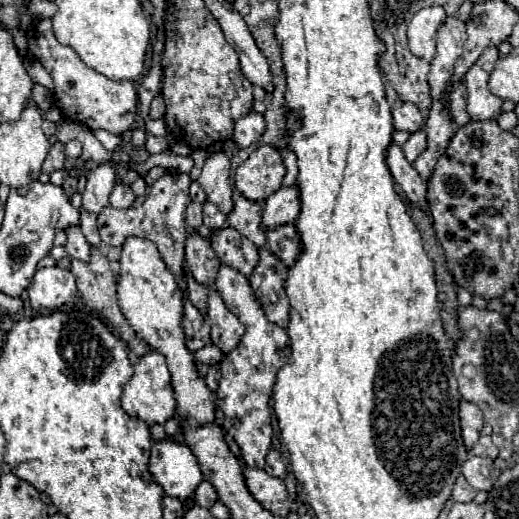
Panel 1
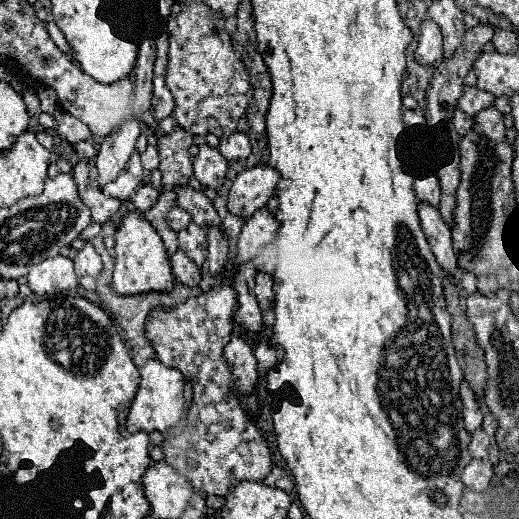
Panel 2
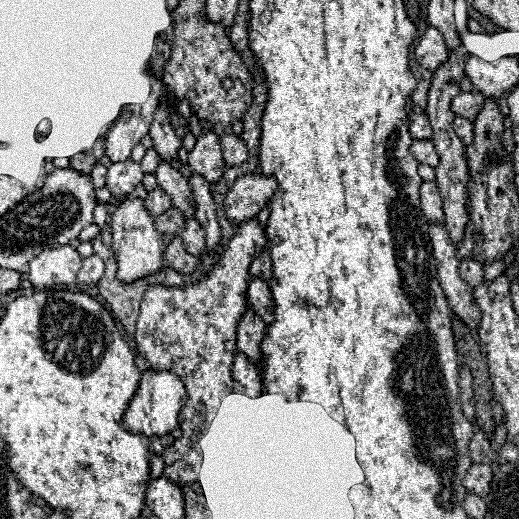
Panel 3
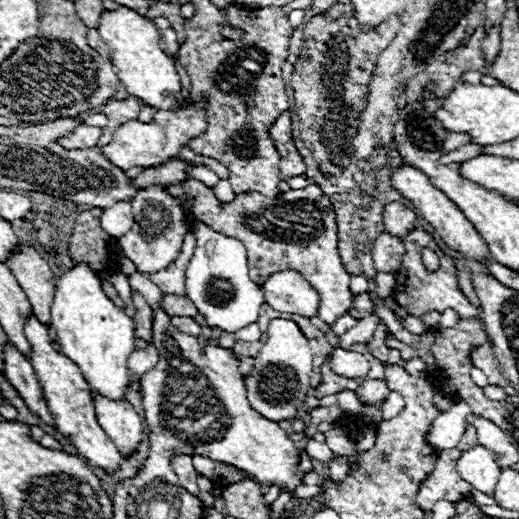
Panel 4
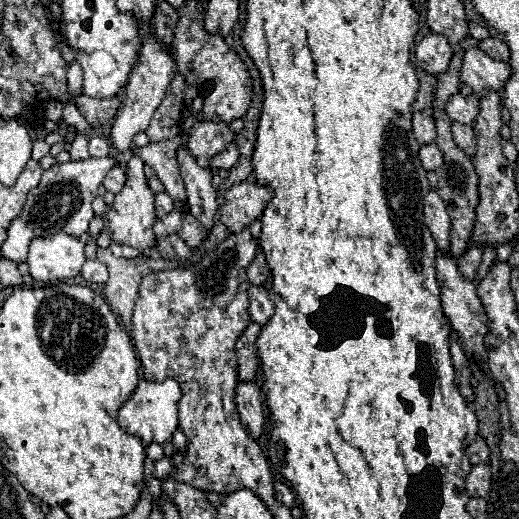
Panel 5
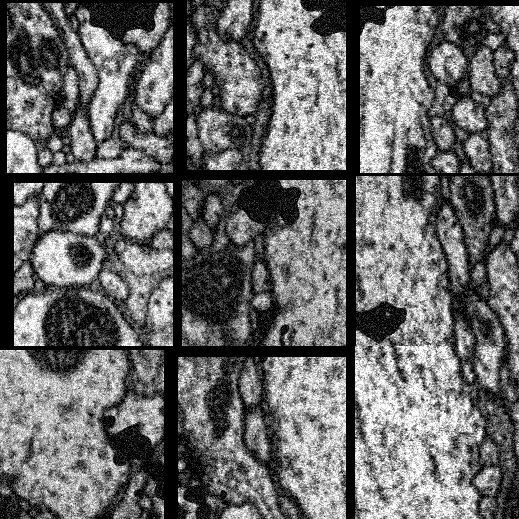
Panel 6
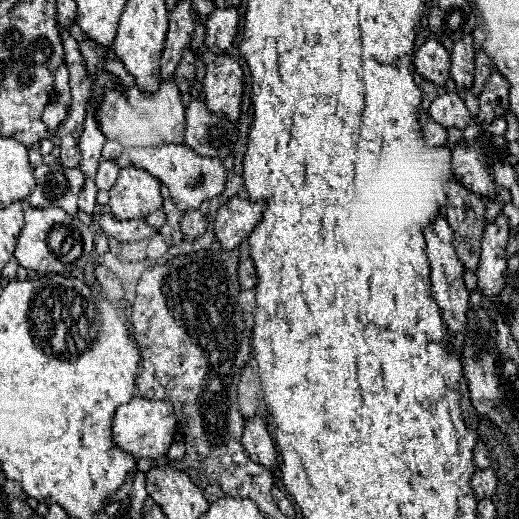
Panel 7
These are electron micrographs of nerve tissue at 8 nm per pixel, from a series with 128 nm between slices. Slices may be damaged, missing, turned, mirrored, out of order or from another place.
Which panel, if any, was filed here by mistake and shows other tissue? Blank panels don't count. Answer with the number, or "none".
4

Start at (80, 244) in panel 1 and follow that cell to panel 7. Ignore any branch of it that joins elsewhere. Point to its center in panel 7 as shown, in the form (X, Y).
(110, 284)

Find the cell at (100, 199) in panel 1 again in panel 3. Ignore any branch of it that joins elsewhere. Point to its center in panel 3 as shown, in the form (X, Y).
(137, 117)

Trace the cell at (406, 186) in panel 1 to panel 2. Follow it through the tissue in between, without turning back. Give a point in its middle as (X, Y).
(440, 240)

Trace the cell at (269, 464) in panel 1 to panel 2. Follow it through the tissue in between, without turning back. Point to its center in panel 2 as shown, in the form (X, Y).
(278, 479)

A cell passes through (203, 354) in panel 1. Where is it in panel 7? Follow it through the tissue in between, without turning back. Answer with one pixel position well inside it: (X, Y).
(144, 428)

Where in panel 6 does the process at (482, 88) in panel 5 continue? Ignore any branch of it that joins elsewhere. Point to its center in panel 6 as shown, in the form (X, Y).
(482, 70)

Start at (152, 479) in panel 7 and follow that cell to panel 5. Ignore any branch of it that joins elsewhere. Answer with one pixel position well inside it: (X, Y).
(200, 518)

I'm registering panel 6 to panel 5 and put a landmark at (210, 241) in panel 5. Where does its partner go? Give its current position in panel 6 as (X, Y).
(218, 247)

